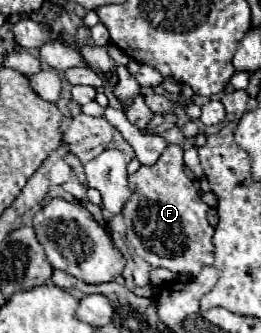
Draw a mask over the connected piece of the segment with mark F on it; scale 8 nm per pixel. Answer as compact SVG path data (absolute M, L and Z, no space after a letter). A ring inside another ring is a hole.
M170 145L168 151L158 159L158 163L150 167L142 165L134 175L128 177L128 181L134 195L132 195L132 201L124 205L122 217L126 223L128 243L144 261L148 261L152 267L164 267L164 269L170 269L172 273L192 275L192 277L196 277L202 271L202 267L214 263L214 245L212 245L214 229L206 219L208 205L200 199L192 181L186 177L182 149L178 145Z

